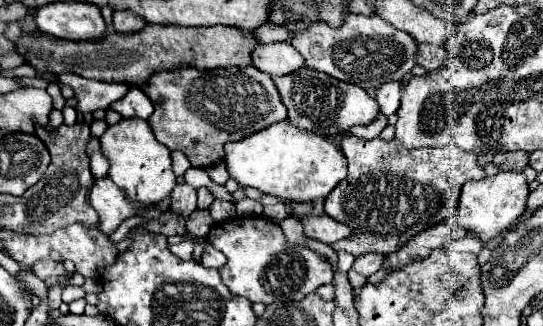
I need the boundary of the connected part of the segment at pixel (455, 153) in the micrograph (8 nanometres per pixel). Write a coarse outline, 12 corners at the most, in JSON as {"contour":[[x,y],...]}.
{"contour":[[345,136],[335,252],[391,254],[451,218],[477,156]]}

